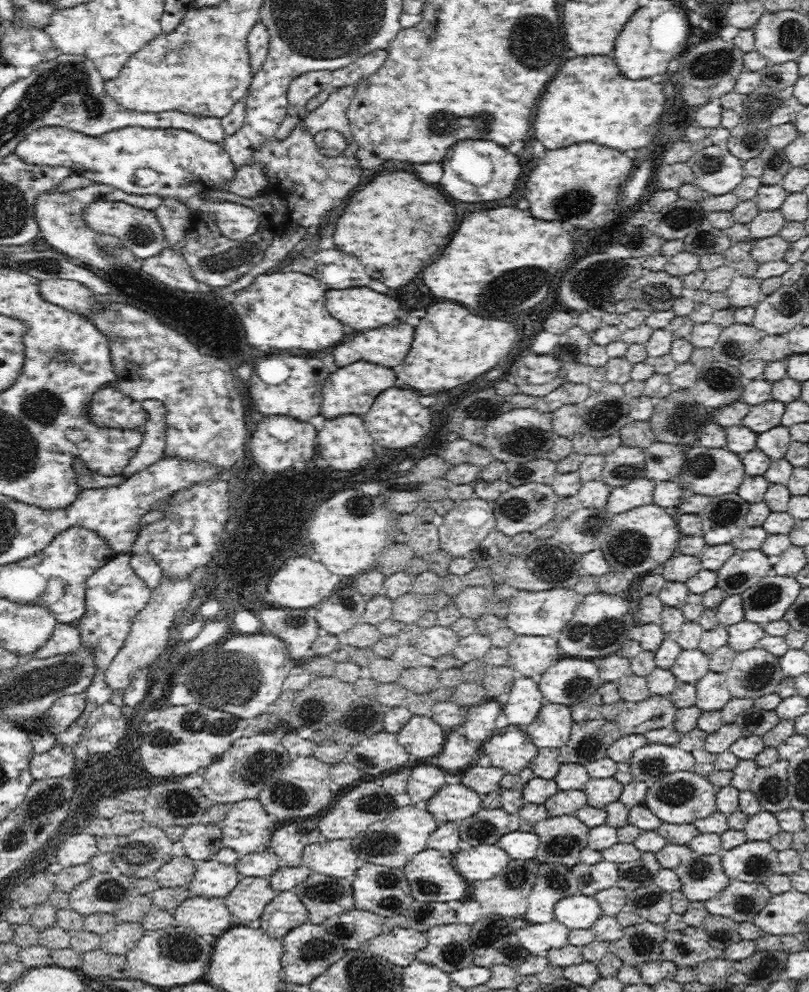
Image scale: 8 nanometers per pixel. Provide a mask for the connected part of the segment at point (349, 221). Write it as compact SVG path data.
M392 172L374 178L350 198L342 216L336 220L334 242L338 250L356 254L374 280L384 282L388 288L400 288L408 284L422 268L426 268L432 262L432 256L444 244L448 244L452 224L454 224L454 208L452 204L446 202L446 198L438 192L438 188L420 182L410 172Z

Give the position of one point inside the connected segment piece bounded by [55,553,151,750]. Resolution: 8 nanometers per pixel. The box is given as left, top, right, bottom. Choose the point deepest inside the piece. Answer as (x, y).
(114, 595)

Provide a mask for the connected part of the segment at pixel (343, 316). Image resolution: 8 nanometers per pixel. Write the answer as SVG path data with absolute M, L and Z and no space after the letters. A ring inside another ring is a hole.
M370 288L328 290L326 308L334 318L354 330L370 330L390 324L400 310L398 300Z

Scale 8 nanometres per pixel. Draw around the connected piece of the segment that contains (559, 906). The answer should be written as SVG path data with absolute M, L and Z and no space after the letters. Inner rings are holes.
M579 893L556 901L553 914L554 918L572 930L590 928L602 912L594 896Z

